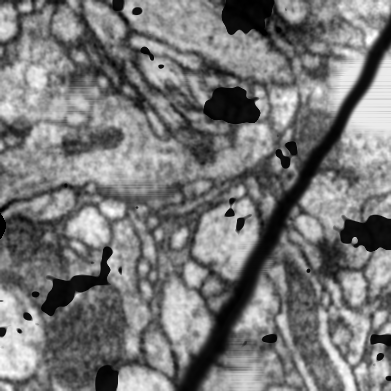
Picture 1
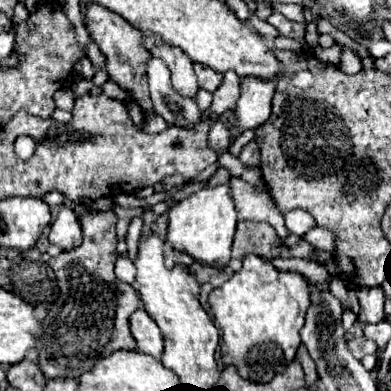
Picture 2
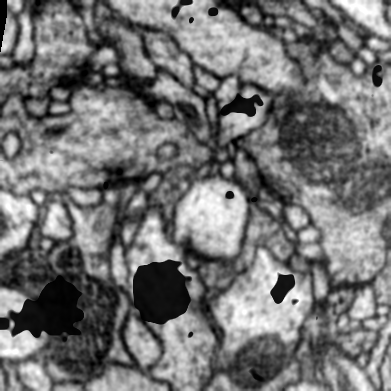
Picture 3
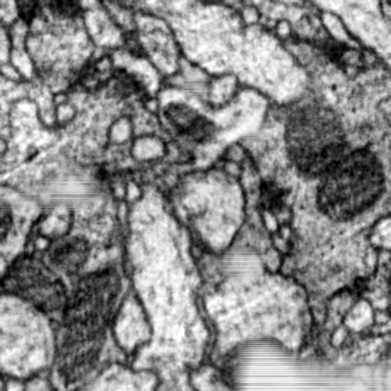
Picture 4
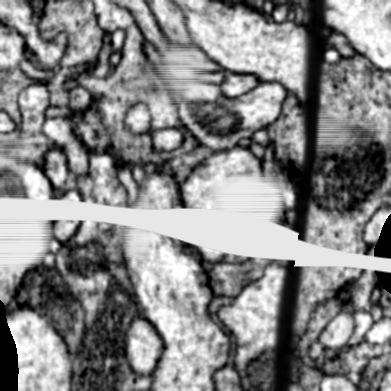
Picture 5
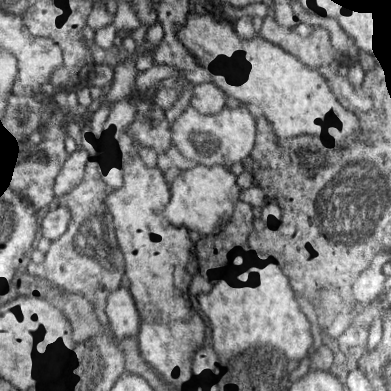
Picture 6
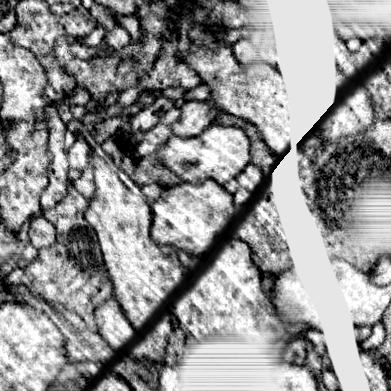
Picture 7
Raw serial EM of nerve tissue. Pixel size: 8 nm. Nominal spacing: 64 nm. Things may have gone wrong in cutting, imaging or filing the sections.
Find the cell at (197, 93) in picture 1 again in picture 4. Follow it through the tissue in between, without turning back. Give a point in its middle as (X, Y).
(155, 34)

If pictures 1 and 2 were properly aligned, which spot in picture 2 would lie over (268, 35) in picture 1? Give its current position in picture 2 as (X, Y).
(245, 21)

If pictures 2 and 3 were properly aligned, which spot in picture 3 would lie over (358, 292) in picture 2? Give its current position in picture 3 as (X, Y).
(354, 287)

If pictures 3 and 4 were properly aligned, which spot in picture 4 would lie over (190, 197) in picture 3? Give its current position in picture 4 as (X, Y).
(186, 192)

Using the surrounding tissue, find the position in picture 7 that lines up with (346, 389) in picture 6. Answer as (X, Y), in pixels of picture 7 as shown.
(321, 385)

